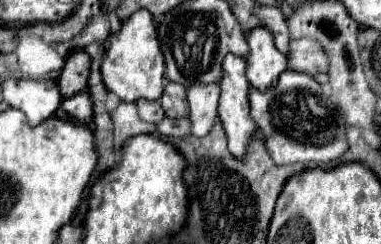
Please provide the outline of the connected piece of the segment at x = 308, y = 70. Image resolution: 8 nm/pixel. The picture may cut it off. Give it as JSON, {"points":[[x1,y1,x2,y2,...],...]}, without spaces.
{"points":[[311,38,293,40,289,68,311,76,327,72,327,54,323,52,323,46,319,44,319,40,311,40]]}

